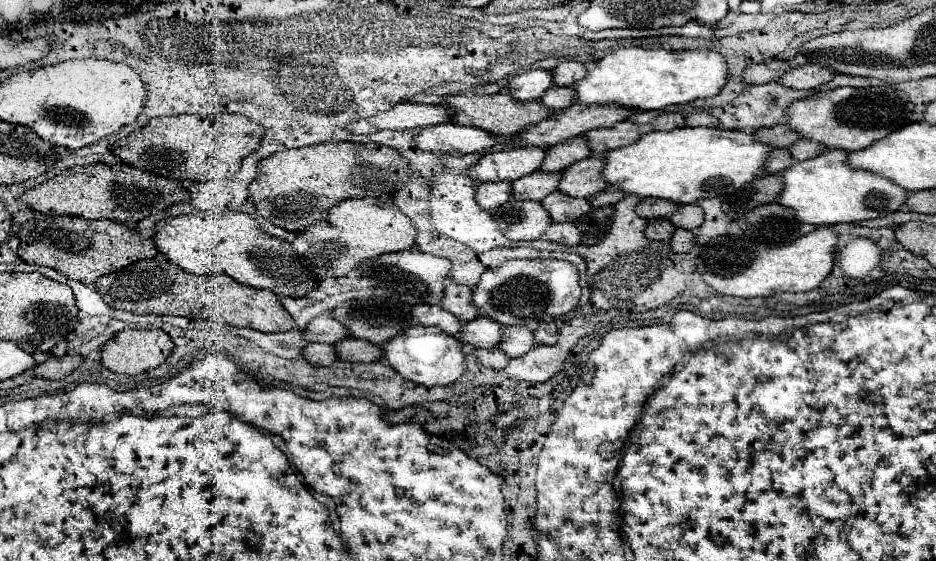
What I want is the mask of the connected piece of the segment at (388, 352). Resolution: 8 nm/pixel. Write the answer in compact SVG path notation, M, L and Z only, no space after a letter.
M412 326L408 330L404 330L404 334L382 344L380 348L382 348L382 358L402 378L412 380L414 384L422 384L422 386L452 384L462 376L462 372L466 368L462 344L454 336L442 332L436 326Z

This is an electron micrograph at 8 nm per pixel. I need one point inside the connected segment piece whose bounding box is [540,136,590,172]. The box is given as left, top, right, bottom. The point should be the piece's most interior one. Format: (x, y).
(558, 157)

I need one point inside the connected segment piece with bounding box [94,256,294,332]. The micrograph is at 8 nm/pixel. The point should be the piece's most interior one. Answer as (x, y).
(156, 286)

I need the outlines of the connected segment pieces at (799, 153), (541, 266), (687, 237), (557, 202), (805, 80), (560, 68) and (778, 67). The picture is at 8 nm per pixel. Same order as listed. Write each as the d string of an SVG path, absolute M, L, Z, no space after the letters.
M804 138L798 140L796 144L792 144L792 146L788 148L788 152L790 152L790 156L792 156L794 160L814 158L814 156L818 156L822 150L824 150L822 144L814 144L812 140L804 140Z
M506 260L498 268L486 270L482 274L472 296L472 304L478 308L482 316L504 326L512 326L512 324L534 326L544 320L554 320L576 308L578 300L580 300L580 284L578 284L576 266L564 260Z
M676 230L674 236L670 238L670 250L676 254L686 254L690 252L694 246L694 234L688 230Z
M552 192L542 200L542 206L550 214L552 222L574 222L590 210L588 200L584 198L570 198L562 192Z
M804 64L800 68L788 70L778 82L786 88L806 88L806 90L814 90L820 88L822 84L830 82L834 78L834 72L820 68L816 64Z
M560 62L552 70L552 82L556 86L572 86L576 80L582 80L586 76L586 66L580 62Z
M770 60L770 62L762 62L762 64L750 64L744 74L742 74L742 82L746 86L760 86L760 84L768 84L772 80L778 80L790 66L782 60Z

